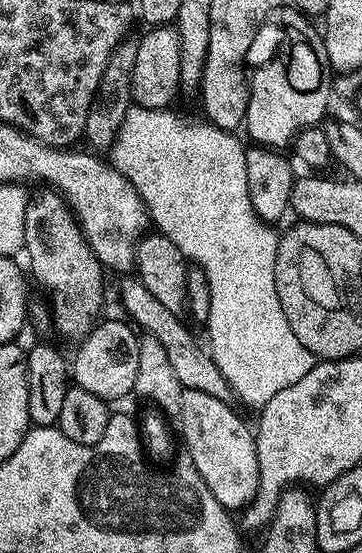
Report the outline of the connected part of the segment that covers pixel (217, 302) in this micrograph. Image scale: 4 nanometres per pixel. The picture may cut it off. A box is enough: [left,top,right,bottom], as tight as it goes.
[108,105,316,409]

